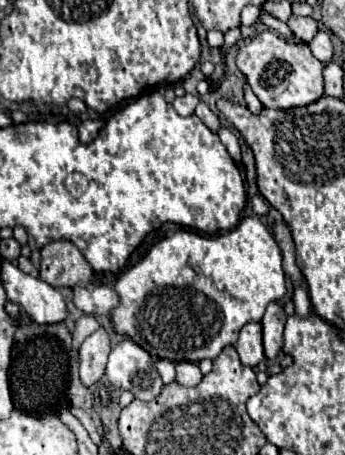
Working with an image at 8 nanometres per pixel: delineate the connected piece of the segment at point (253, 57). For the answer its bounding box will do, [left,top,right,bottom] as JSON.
[236,30,324,110]

